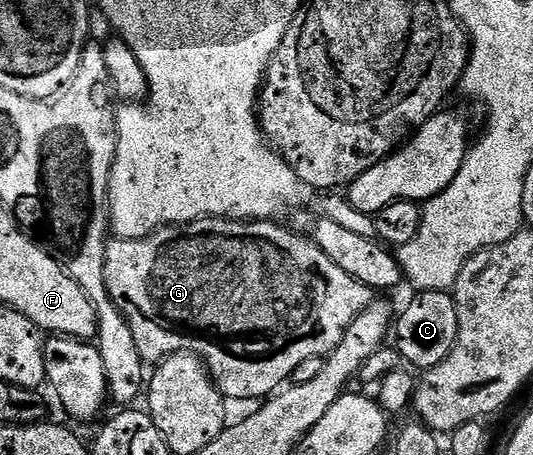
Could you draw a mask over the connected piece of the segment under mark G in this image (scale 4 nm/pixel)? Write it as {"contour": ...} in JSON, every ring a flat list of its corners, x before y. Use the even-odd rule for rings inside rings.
{"contour":[[208,218,194,220,191,224,176,224,150,232,136,240,108,239,105,250,105,284,111,301,115,303,119,312,129,322,133,330,133,338,137,341,137,350,141,354,144,365,155,366,170,356,190,354,198,356,207,365,212,380,219,393,228,401,255,400,262,401,272,394,278,393,290,381,293,370,301,366,309,358,328,357,345,338,345,330,353,326,353,322,368,306,373,303,372,289,366,288,357,278,349,278,345,270,341,270,333,258,329,258,320,250,316,243,307,236,298,236,287,228,282,228,282,223,256,220,244,222,242,220,224,220,222,218]]}

